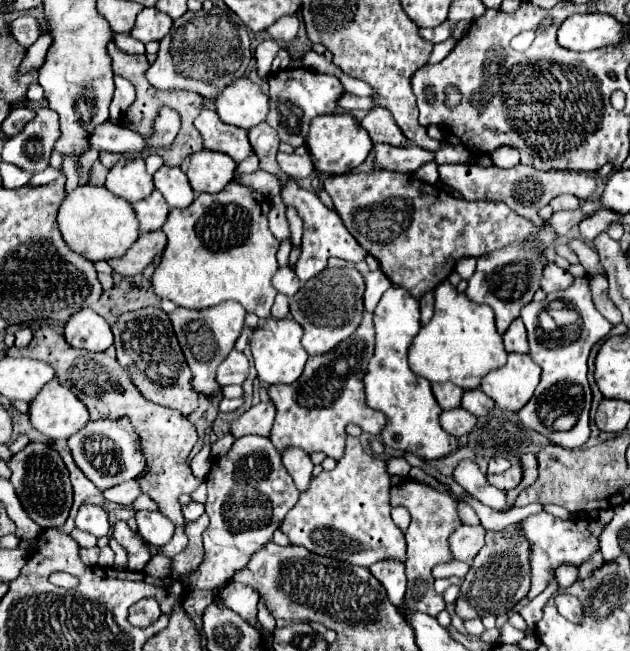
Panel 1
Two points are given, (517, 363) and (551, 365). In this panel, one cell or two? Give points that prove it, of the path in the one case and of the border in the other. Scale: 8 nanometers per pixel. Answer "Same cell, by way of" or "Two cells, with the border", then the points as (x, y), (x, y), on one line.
Two cells, with the border (518, 413), (530, 401), (541, 380), (542, 369), (532, 360), (529, 353)

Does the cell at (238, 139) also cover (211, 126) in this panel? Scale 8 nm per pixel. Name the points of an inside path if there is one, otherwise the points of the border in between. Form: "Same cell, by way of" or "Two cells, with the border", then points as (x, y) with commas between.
Same cell, by way of (222, 138)

